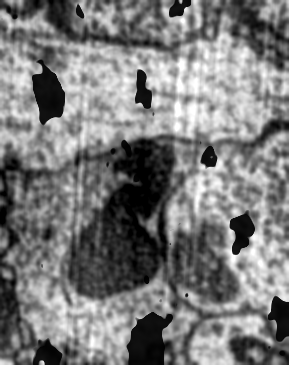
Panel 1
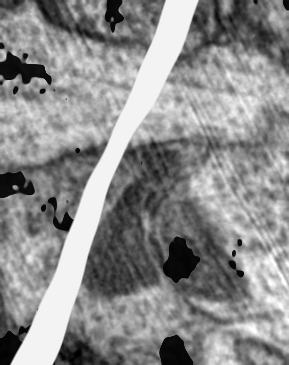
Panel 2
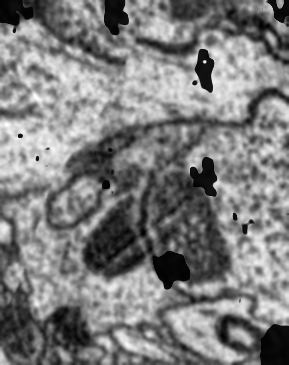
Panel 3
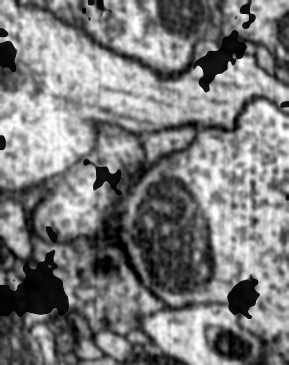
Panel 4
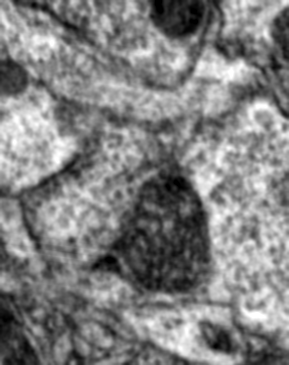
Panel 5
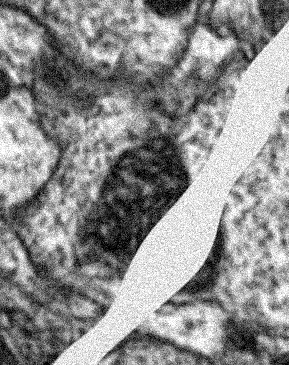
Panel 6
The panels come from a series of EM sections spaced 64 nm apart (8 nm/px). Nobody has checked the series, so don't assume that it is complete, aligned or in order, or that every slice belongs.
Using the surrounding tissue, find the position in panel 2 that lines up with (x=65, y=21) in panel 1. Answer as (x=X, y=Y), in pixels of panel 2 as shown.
(x=56, y=17)

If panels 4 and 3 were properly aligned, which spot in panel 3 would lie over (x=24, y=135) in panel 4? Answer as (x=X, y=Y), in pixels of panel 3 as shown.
(x=18, y=147)

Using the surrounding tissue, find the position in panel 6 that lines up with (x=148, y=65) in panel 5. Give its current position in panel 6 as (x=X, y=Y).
(x=138, y=41)

